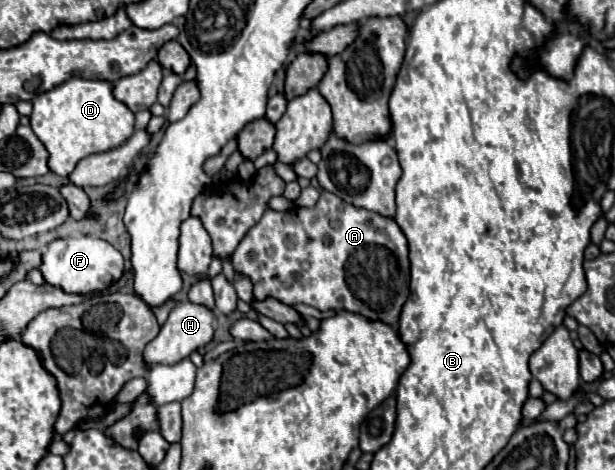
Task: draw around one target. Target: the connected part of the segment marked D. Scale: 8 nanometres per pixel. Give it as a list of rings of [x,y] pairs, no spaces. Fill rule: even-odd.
[[[72,77],[62,85],[40,93],[32,105],[30,127],[50,155],[50,171],[60,177],[68,177],[80,159],[92,153],[116,149],[134,133],[134,113],[114,99],[112,85],[108,81]]]

